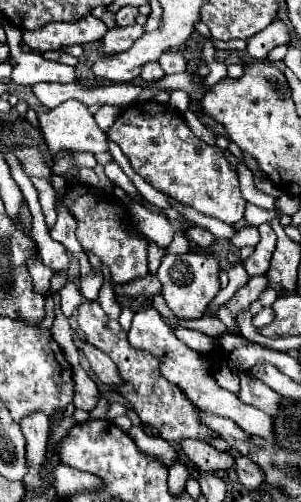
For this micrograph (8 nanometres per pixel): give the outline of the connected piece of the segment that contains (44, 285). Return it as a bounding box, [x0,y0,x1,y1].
[28,257,52,295]

